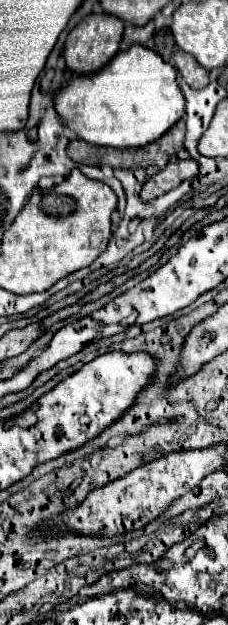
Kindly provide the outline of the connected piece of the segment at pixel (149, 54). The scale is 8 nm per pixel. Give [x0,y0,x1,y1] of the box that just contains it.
[53,45,185,147]

